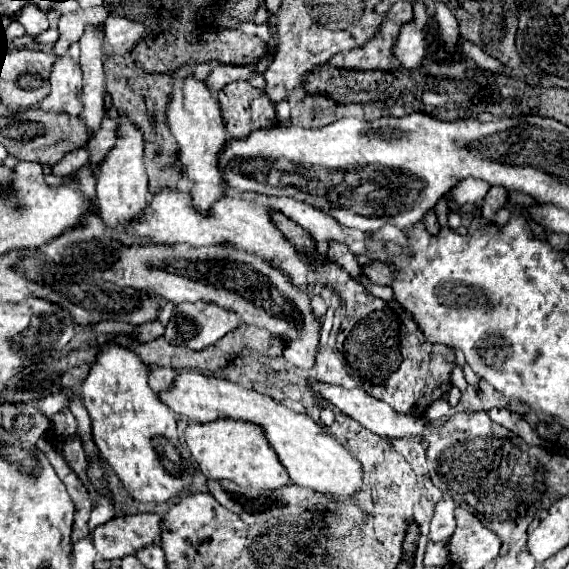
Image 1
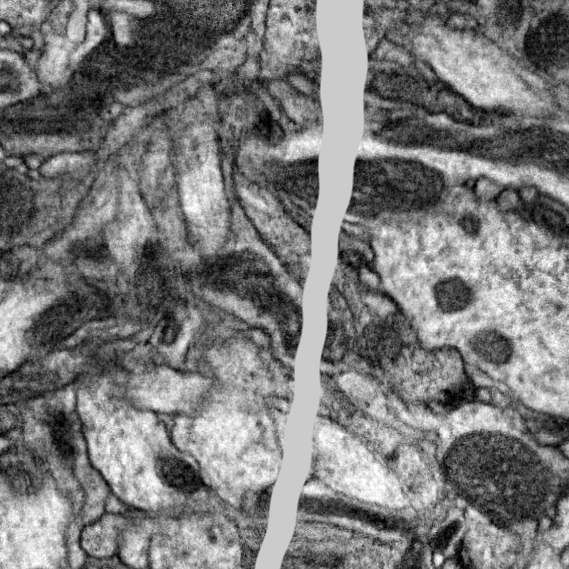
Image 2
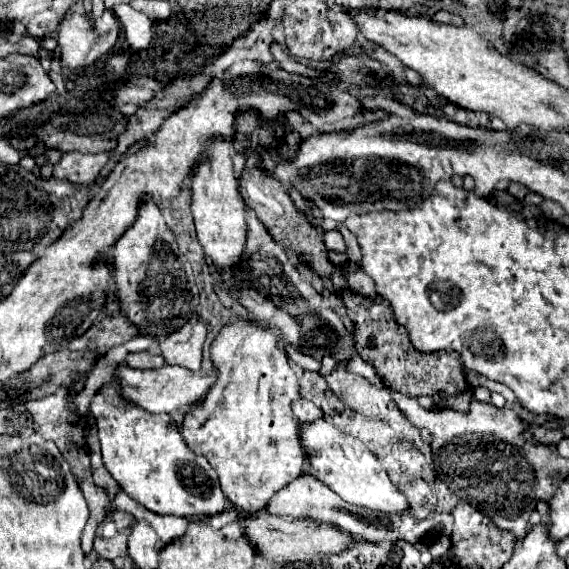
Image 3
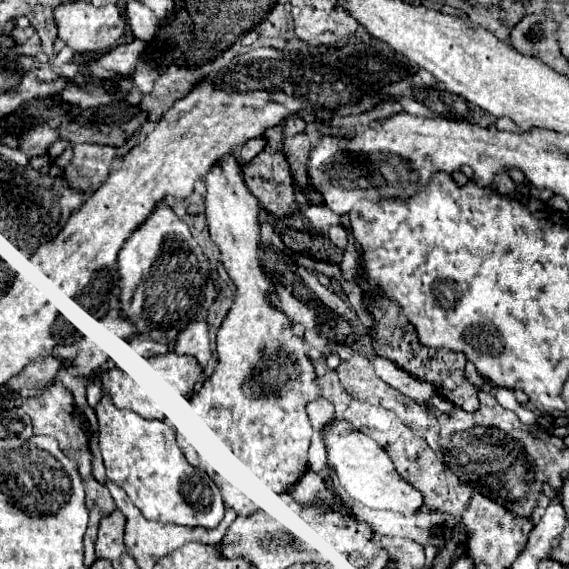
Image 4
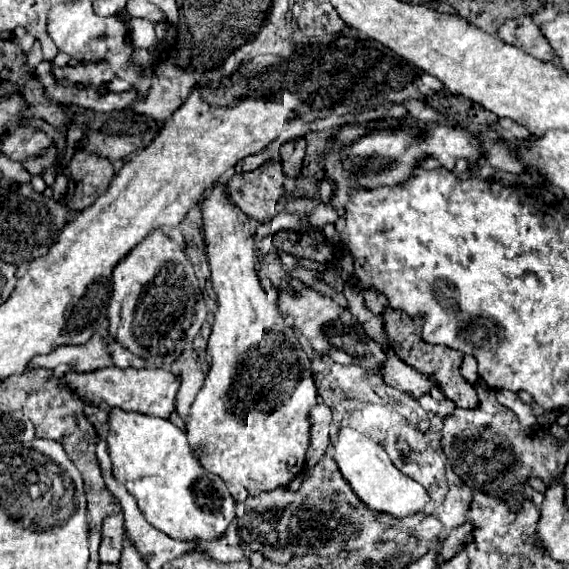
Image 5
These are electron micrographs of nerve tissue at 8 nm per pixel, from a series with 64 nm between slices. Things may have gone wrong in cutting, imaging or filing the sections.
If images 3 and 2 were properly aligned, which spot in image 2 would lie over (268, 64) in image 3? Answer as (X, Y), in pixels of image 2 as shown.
(253, 63)

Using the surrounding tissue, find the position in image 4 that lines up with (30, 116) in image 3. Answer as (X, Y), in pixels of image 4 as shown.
(34, 112)

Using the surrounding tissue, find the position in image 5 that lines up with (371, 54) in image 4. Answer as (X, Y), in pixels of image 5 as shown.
(365, 54)

